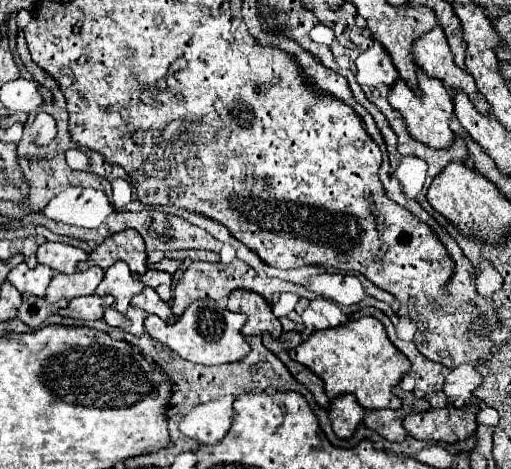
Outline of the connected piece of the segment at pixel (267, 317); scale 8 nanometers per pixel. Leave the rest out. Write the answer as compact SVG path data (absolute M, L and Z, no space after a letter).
M233 290L229 294L227 302L229 310L243 312L247 316L247 322L243 326L243 334L263 334L269 332L271 336L281 336L283 328L281 322L275 318L271 306L265 302L263 296L257 296L249 290Z

